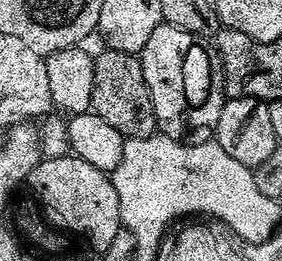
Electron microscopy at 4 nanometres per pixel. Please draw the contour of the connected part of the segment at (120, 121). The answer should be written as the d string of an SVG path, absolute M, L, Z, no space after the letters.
M108 48L102 51L93 60L95 84L91 88L89 110L102 120L107 120L107 124L119 128L126 138L154 137L159 125L151 104L151 92L147 92L147 80L143 80L140 57Z

